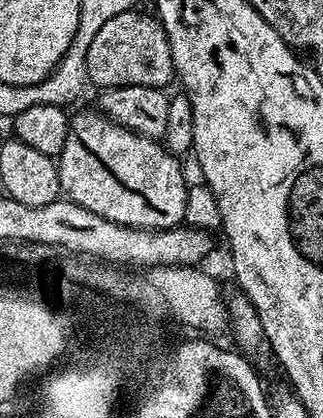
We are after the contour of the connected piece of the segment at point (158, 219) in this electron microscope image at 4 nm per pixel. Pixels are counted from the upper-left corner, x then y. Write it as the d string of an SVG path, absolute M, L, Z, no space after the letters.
M93 110L93 112L80 112L73 115L68 122L68 133L66 134L66 146L62 146L58 157L58 167L60 169L60 190L67 199L72 200L78 206L86 210L94 210L94 214L102 214L110 222L118 222L122 226L131 228L151 228L159 230L161 228L175 228L184 224L184 211L186 210L186 194L188 193L189 181L184 181L184 172L180 169L181 161L173 156L163 143L157 142L150 136L139 136L137 132L132 132L128 128L123 128L121 124L115 124L108 119L103 112Z

